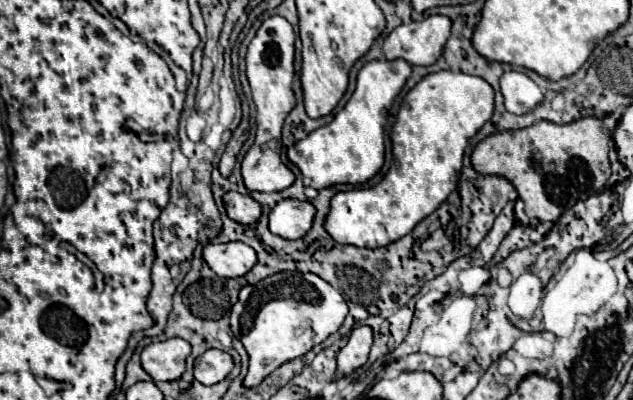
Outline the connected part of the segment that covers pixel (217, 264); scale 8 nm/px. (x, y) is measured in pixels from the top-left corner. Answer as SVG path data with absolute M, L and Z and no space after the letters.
M240 241L220 243L220 245L210 243L204 247L204 261L210 265L210 269L218 277L242 277L256 265L256 251L252 247L248 247L246 243L240 243Z

